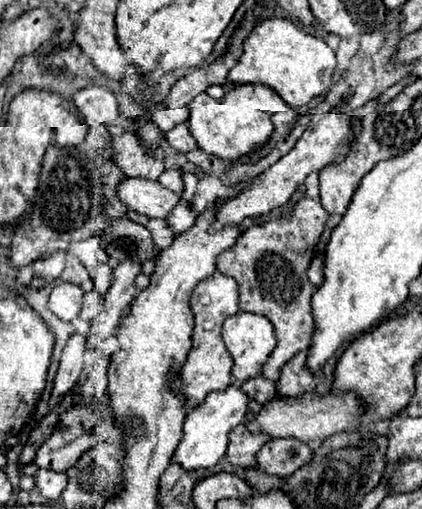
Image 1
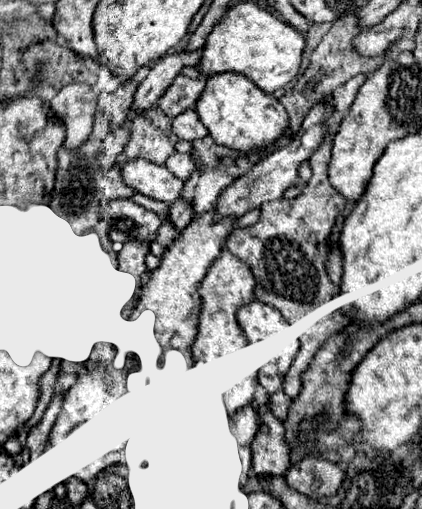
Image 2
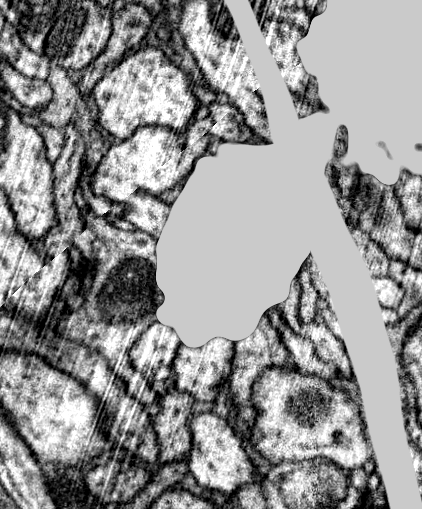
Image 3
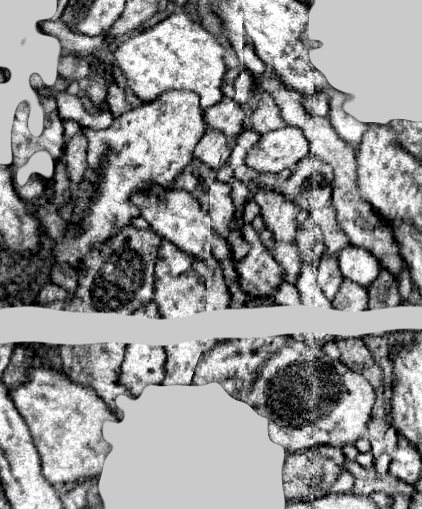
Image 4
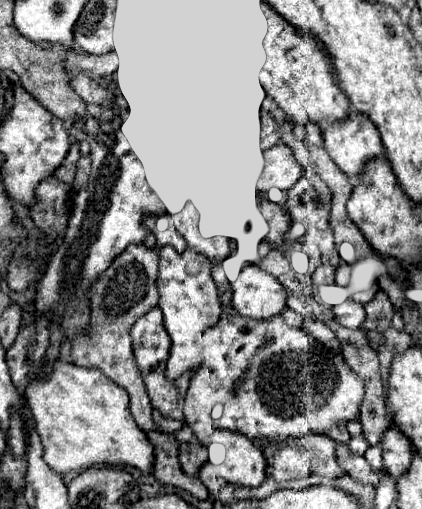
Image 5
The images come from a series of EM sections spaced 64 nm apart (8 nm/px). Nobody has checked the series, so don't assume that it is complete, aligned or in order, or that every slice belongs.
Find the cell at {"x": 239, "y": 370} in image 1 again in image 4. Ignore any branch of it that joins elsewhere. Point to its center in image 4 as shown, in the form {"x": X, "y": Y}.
{"x": 143, "y": 370}

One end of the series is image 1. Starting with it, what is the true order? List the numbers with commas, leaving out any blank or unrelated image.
1, 2, 3, 4, 5

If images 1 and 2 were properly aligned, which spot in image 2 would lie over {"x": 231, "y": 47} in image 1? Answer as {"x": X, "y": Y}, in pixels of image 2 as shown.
{"x": 206, "y": 29}

